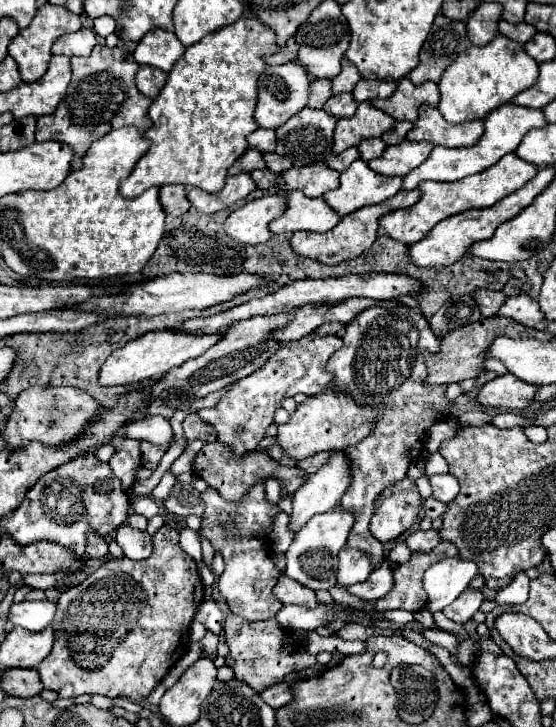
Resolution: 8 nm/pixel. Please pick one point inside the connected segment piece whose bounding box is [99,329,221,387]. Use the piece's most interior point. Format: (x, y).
(154, 354)

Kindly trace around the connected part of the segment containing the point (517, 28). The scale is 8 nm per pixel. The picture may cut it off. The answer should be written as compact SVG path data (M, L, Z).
M499 21L499 33L501 35L505 35L505 37L509 37L509 39L515 39L517 43L521 43L521 45L525 45L537 31L531 27L531 25L527 25L527 23L519 23L519 25L511 25L511 23L507 23L507 21Z

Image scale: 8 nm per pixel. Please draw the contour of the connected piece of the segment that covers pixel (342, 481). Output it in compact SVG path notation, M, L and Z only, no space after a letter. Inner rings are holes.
M333 451L331 461L323 465L311 481L301 485L293 495L293 515L291 529L301 529L313 515L325 513L331 507L337 507L345 489L351 483L351 461L347 461L343 451Z

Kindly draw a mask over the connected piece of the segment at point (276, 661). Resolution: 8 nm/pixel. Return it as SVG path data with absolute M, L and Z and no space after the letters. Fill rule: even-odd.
M229 613L223 625L223 633L225 633L225 643L229 647L227 665L233 669L235 679L247 683L257 693L261 693L263 689L275 683L281 683L287 673L303 671L317 663L315 655L307 653L305 643L301 641L295 643L287 633L287 629L279 629L279 623L275 619L249 623L243 617Z

